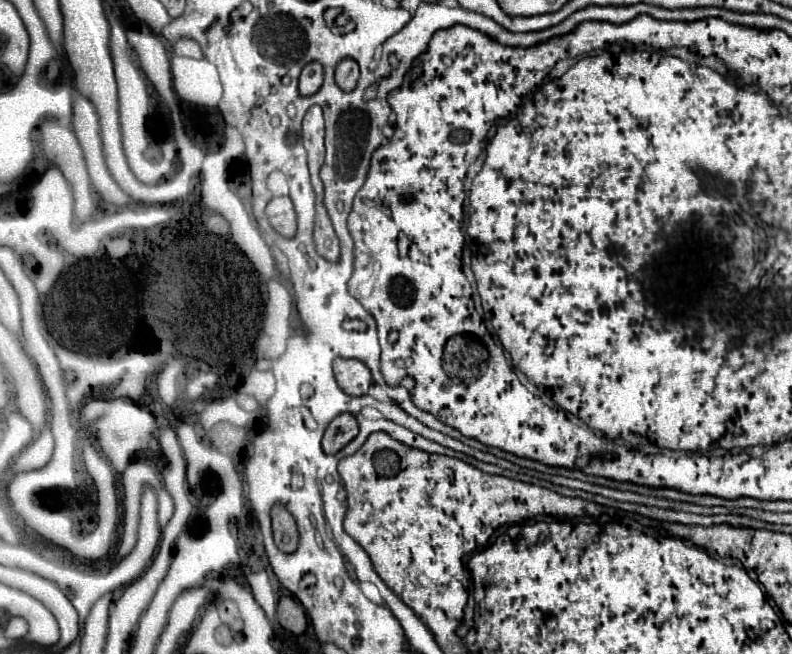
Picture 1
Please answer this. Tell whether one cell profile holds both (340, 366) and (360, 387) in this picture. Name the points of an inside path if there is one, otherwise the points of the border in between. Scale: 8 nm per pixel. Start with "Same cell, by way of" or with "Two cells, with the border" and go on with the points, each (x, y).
Same cell, by way of (346, 377)

